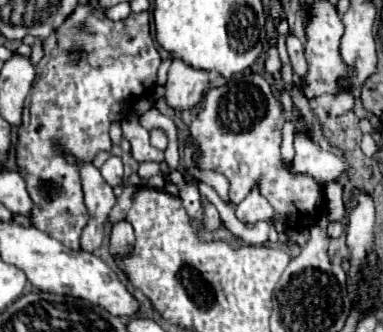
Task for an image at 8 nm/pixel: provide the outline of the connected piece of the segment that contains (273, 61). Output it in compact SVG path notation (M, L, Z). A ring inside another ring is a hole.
M276 39L270 41L270 49L266 51L266 71L272 73L274 79L280 79L282 77L282 61L280 61L280 53L278 53L278 47L276 47Z

